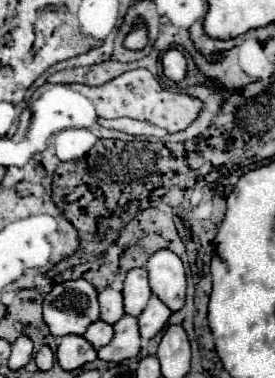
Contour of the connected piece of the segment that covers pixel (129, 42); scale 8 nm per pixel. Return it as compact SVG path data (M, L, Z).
M138 18L132 26L132 30L124 38L124 48L128 50L142 50L148 44L148 26L142 18Z

